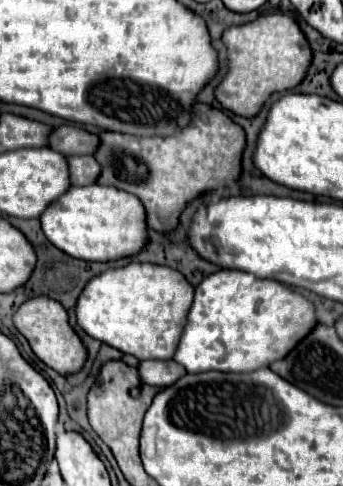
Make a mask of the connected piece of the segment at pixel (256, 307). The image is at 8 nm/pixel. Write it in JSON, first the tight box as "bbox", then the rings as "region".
{"bbox":[173,270,319,372],"region":[[[219,270],[195,288],[195,300],[173,360],[185,366],[187,372],[253,372],[273,360],[283,360],[313,330],[313,324],[319,324],[313,302],[289,286],[277,284],[277,280],[257,280],[241,270]]]}

